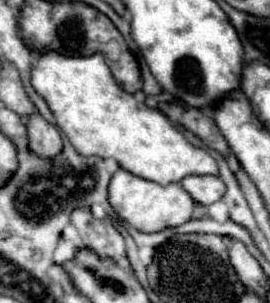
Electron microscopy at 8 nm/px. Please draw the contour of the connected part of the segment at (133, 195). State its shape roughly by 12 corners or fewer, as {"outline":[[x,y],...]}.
{"outline":[[118,168],[110,206],[140,232],[192,218],[180,184],[160,186]]}

